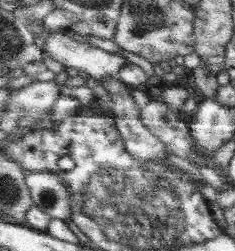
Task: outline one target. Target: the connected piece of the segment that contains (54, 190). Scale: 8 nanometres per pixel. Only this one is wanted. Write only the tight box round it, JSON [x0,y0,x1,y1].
[28,170,72,220]

